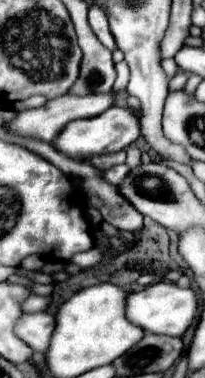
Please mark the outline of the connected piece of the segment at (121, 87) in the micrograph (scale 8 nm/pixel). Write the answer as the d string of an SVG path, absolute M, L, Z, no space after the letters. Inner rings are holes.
M118 62L116 64L116 82L114 82L114 92L116 94L122 94L122 92L126 92L126 84L128 84L128 78L130 78L130 72L128 72L128 66L126 66L126 62Z

